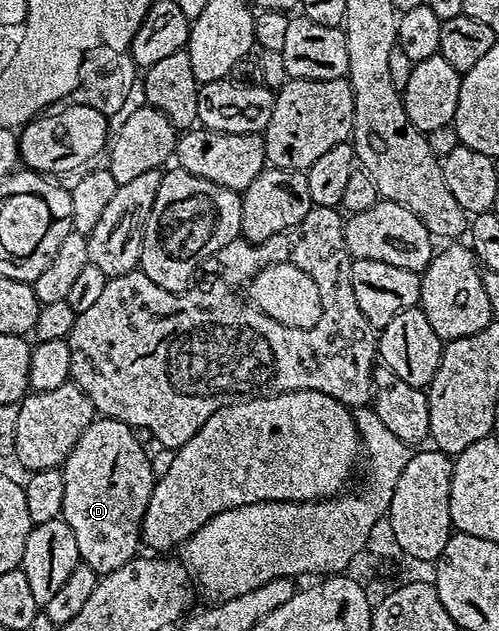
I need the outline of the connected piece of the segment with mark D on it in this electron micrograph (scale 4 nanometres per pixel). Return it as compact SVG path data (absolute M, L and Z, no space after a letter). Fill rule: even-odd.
M93 419L65 458L62 519L74 530L81 564L100 576L126 566L141 547L140 524L150 502L154 472L137 433L120 420Z

